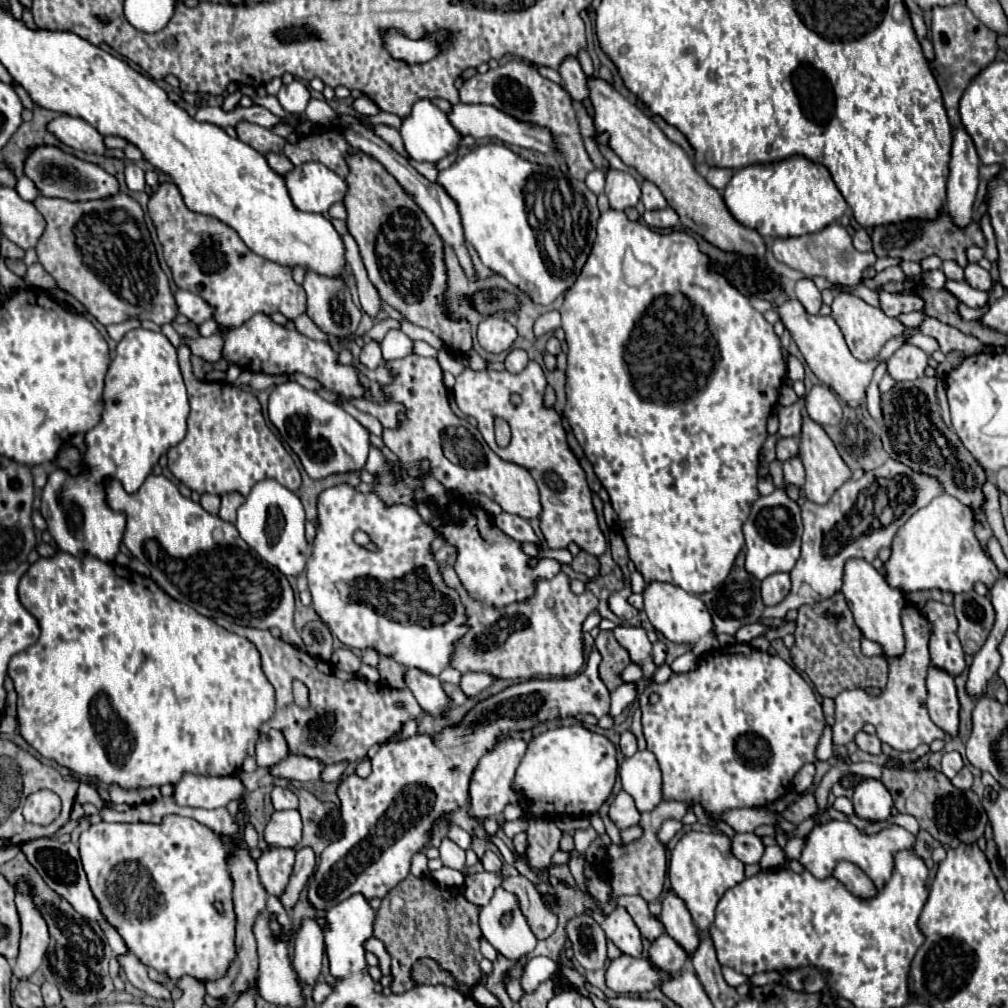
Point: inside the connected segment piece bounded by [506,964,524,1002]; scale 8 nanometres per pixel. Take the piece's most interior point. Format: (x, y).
(514, 991)

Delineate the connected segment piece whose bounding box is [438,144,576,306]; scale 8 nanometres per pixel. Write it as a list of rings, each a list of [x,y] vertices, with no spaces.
[[[486,144],[470,150],[462,160],[438,172],[438,182],[456,200],[466,242],[474,246],[482,264],[526,292],[534,304],[548,306],[574,284],[576,276],[570,272],[564,274],[564,280],[552,276],[540,256],[536,232],[528,224],[522,194],[528,176],[536,172],[540,172],[538,164],[526,162],[506,146]]]

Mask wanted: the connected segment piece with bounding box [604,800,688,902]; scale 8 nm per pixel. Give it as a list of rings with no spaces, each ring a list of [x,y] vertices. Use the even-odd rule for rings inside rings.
[[[664,800],[654,810],[642,814],[642,818],[640,818],[642,836],[638,840],[632,840],[628,844],[610,844],[608,846],[608,850],[606,850],[608,862],[606,862],[604,878],[608,876],[608,884],[612,888],[612,902],[616,902],[620,896],[626,896],[626,894],[640,894],[646,902],[658,900],[658,896],[664,890],[664,880],[666,880],[666,848],[658,840],[658,830],[664,820],[668,820],[668,818],[680,820],[686,812],[688,812],[688,806],[684,802]]]

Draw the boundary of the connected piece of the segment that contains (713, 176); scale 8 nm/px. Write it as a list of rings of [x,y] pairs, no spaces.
[[[710,168],[710,172],[708,172],[708,176],[706,176],[706,180],[714,186],[714,188],[718,188],[720,192],[726,188],[726,184],[730,182],[730,178],[732,178],[732,174],[734,174],[734,170],[732,168]]]

